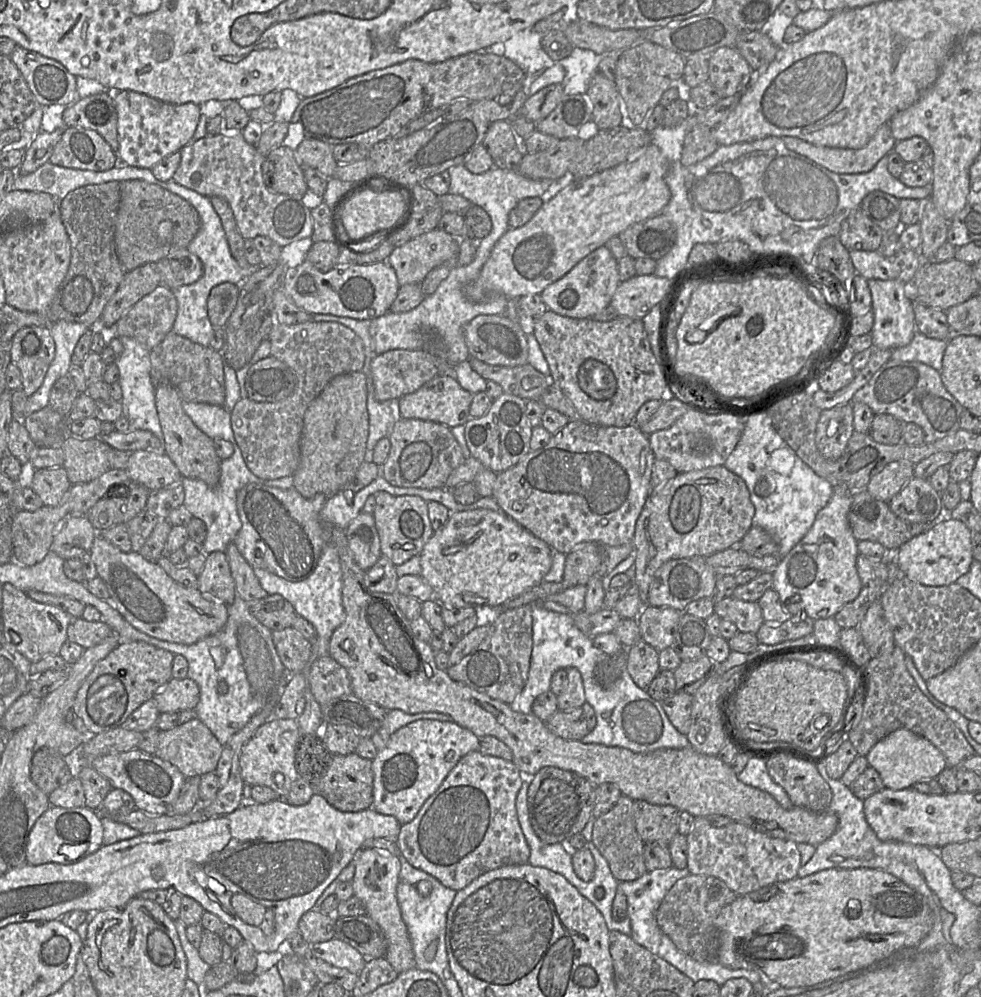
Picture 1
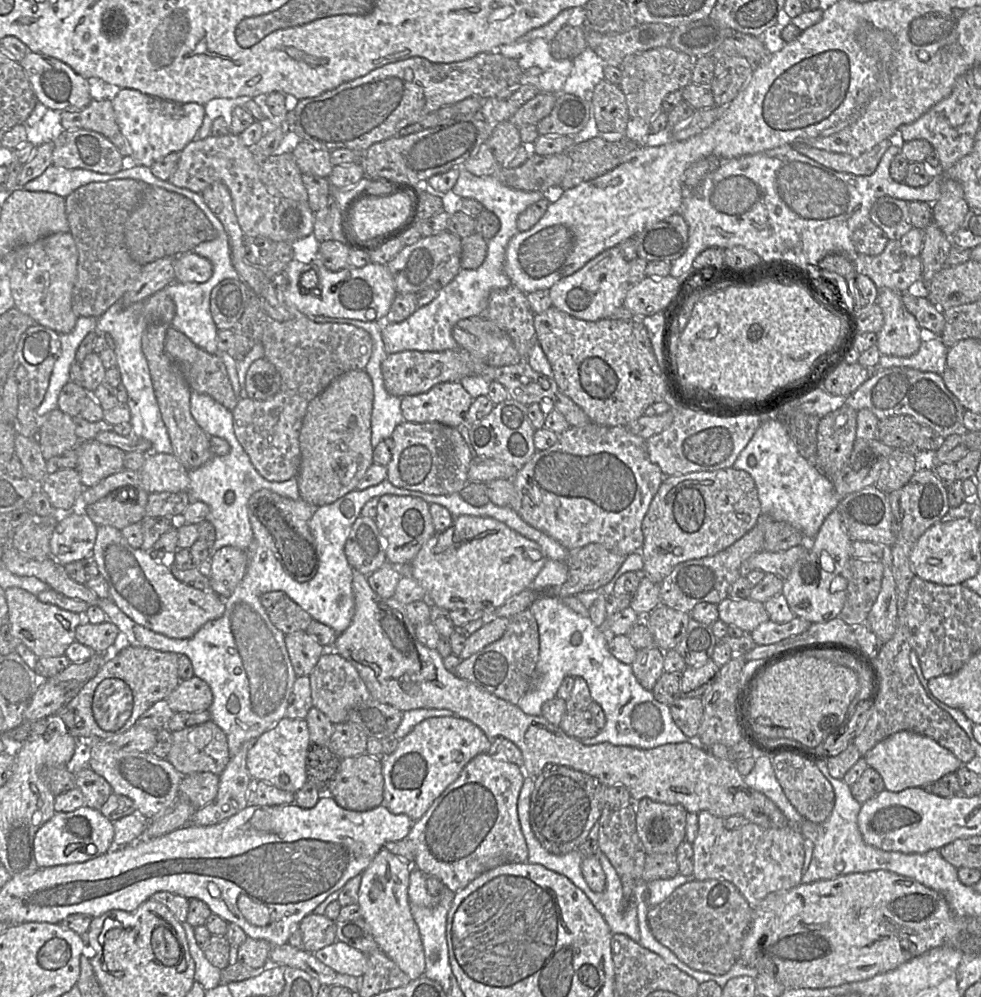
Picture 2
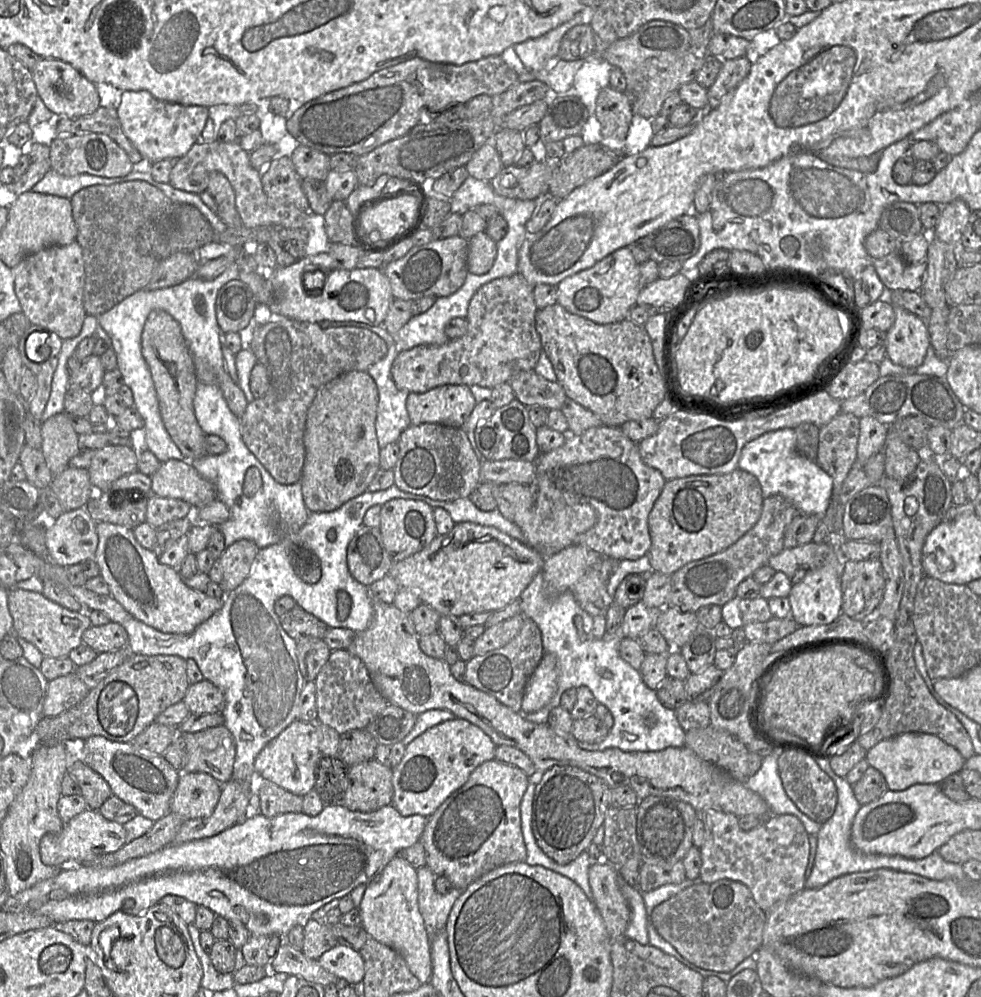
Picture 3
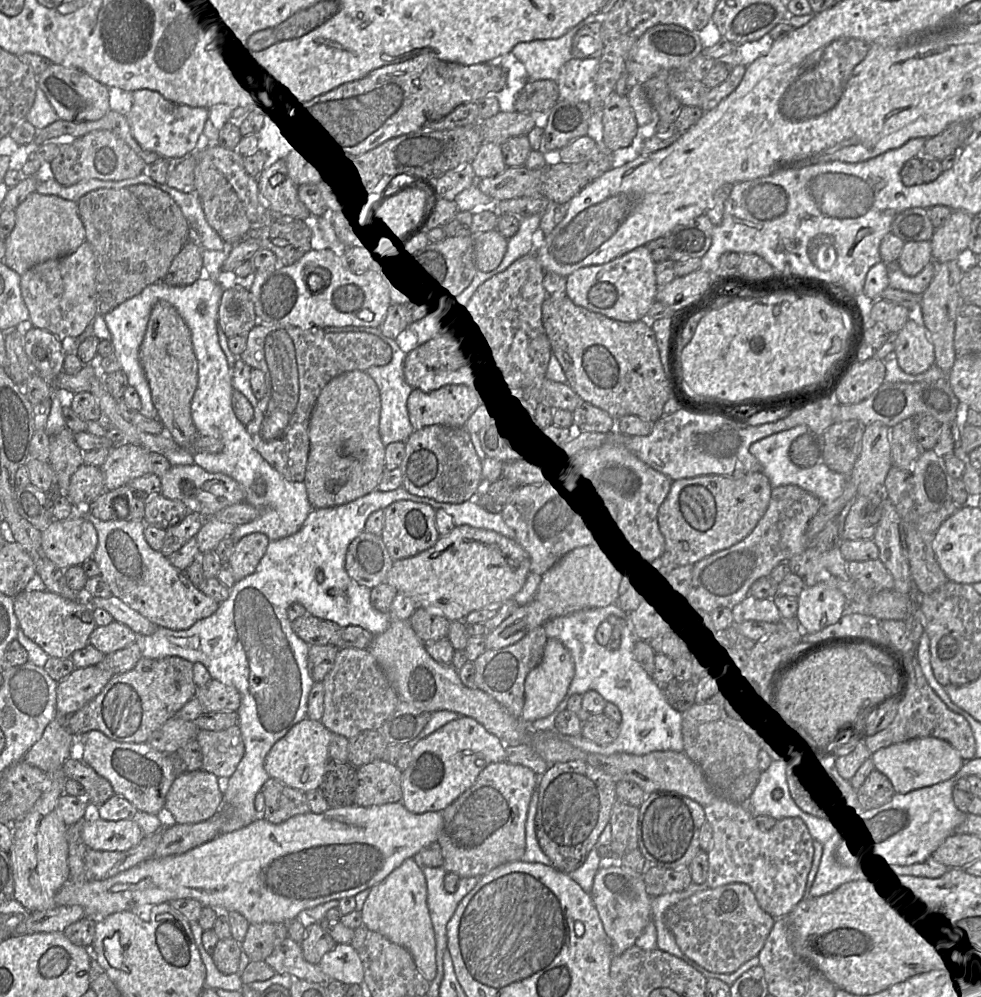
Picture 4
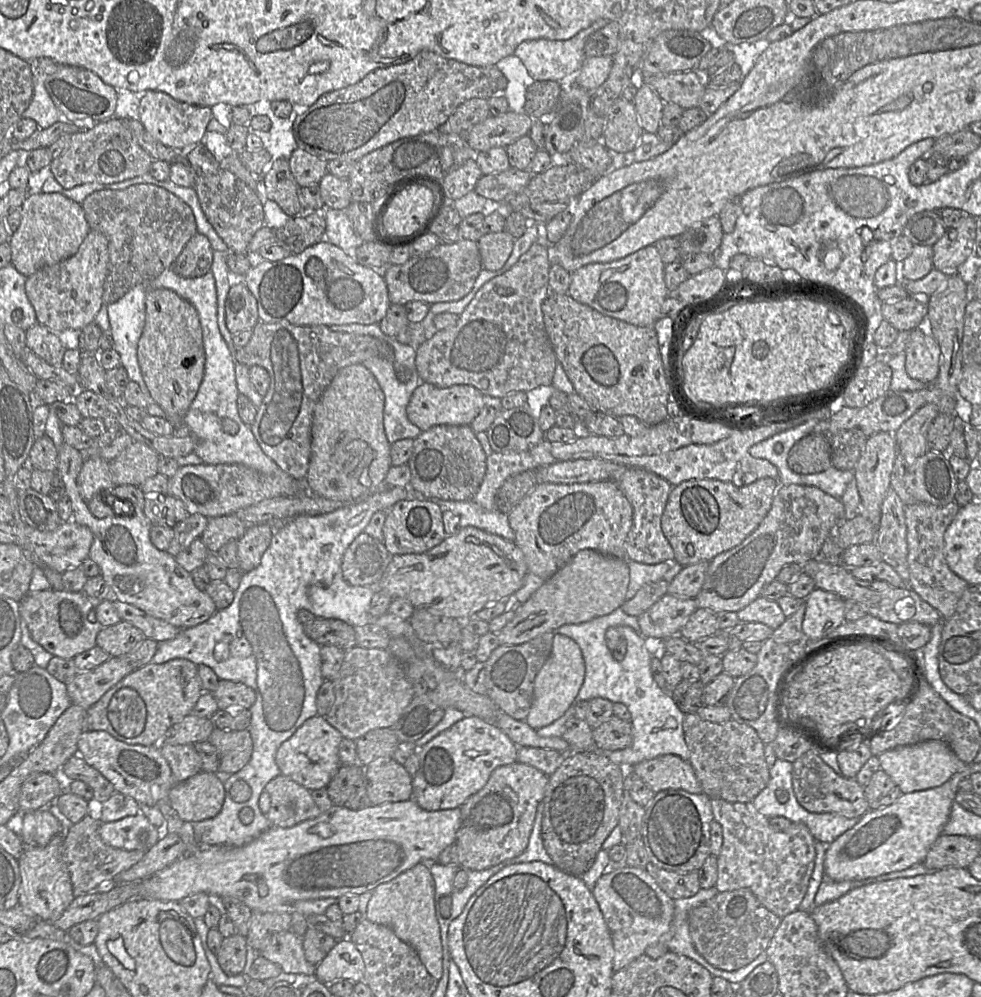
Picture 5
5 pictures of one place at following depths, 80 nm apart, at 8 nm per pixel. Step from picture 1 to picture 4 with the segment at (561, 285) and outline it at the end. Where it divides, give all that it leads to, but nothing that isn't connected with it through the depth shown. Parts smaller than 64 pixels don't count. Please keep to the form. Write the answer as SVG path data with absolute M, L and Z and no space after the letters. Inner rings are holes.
M639 246L608 263L572 272L566 279L566 295L574 304L608 318L622 322L639 321L656 301L655 266L648 248Z

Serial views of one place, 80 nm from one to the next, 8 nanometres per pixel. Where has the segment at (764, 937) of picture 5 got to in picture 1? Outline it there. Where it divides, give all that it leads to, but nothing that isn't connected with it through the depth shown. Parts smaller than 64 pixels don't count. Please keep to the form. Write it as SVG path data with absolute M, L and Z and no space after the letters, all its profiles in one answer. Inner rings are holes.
M690 874L679 879L667 892L657 909L656 921L661 931L680 951L696 961L717 962L720 935L716 919L737 897L734 891L716 877Z

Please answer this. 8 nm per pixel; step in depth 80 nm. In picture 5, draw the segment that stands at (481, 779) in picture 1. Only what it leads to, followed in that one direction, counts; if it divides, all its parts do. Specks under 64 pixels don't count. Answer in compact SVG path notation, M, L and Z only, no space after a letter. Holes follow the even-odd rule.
M519 762L496 768L485 786L460 807L461 825L454 842L458 849L459 867L480 871L521 855L528 846L536 812L544 799L548 780L549 776L537 768Z

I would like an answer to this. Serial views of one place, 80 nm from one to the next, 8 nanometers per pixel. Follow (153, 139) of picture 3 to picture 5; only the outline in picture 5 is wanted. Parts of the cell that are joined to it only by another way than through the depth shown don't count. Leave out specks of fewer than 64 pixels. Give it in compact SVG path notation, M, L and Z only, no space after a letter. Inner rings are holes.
M147 91L140 101L138 114L138 120L155 140L175 150L186 150L201 143L212 118L210 107L179 102L161 91Z

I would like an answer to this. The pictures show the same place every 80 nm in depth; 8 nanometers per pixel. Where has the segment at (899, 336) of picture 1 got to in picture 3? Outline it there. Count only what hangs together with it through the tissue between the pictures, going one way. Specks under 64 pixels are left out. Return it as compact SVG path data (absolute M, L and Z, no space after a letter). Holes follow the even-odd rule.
M901 307L893 308L895 322L886 332L886 356L897 365L918 367L930 346L926 322Z

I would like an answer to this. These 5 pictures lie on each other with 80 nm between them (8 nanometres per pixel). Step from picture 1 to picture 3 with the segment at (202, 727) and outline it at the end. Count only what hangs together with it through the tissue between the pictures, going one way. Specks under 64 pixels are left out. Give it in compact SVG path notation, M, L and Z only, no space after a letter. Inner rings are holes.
M223 724L192 733L182 733L188 760L184 772L205 772L220 784L232 779L236 757L236 743Z

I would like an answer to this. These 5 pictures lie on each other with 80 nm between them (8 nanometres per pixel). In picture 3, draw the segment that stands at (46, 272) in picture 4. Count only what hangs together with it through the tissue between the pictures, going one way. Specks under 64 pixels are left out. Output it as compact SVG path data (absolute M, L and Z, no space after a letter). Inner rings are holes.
M76 241L66 246L47 246L30 254L12 269L12 273L22 313L32 325L55 333L62 340L80 333L87 314L83 306L84 261L82 248Z

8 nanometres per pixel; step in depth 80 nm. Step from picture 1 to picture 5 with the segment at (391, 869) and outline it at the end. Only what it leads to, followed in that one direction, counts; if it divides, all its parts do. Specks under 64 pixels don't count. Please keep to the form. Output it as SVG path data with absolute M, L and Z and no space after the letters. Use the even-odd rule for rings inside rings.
M419 863L372 891L365 918L390 927L396 936L418 953L427 971L439 980L443 974L443 947L436 914L435 882L430 863Z

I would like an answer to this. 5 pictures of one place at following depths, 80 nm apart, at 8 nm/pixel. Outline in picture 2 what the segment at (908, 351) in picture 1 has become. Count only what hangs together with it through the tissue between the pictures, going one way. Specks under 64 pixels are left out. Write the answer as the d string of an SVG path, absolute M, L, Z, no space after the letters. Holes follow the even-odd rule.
M940 337L926 338L919 350L909 357L881 355L878 368L908 367L922 372L942 375L945 370L948 348Z

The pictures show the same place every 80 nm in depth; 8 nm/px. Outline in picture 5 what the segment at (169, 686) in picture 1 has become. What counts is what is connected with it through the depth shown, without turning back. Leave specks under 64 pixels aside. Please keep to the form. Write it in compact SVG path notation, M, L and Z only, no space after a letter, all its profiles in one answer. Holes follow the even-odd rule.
M220 680L211 693L222 710L249 710L256 701L255 691L241 682Z

